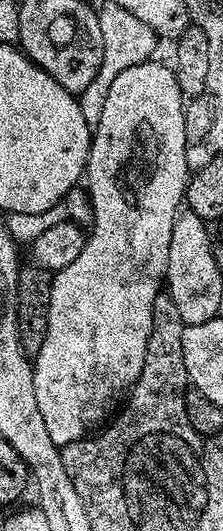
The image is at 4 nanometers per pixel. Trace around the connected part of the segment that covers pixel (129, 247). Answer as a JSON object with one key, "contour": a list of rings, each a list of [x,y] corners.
{"contour":[[[149,60],[126,68],[124,72],[119,73],[118,77],[114,79],[114,84],[110,86],[110,92],[106,96],[106,105],[102,108],[102,120],[98,120],[98,124],[92,131],[92,143],[88,153],[86,186],[88,182],[88,194],[92,197],[92,234],[90,230],[90,233],[85,237],[82,252],[75,258],[74,264],[66,264],[66,268],[55,271],[52,279],[48,327],[46,336],[42,340],[42,348],[34,356],[32,375],[34,376],[34,396],[38,396],[38,412],[42,412],[42,421],[46,423],[46,432],[50,432],[50,440],[54,440],[54,444],[61,448],[66,444],[74,444],[79,438],[89,437],[113,413],[111,402],[119,394],[127,395],[138,380],[138,376],[142,372],[142,364],[148,355],[146,344],[150,340],[152,331],[152,305],[162,292],[162,287],[166,282],[165,274],[171,232],[174,230],[174,224],[182,210],[190,171],[186,160],[186,136],[188,135],[184,119],[186,99],[180,90],[175,69],[171,65],[163,66],[162,63],[156,61]]]}

